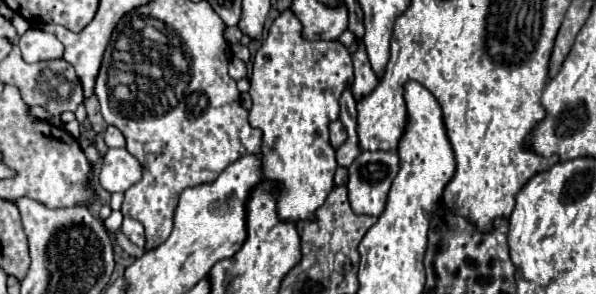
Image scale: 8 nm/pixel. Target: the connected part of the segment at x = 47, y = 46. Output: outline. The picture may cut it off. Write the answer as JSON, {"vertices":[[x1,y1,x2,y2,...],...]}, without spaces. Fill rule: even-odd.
{"vertices":[[30,29,26,31,26,35,20,37,20,49,22,49,22,57,26,63,38,63,38,61,48,61,48,59,62,59,62,43,42,31,42,29]]}

